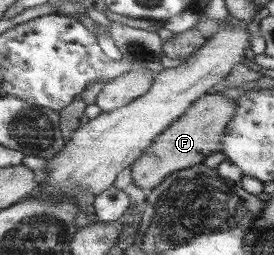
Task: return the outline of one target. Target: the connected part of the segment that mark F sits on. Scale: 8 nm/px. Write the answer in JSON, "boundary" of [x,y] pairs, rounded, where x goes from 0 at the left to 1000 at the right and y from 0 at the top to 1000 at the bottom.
{"boundary":[[[803,365],[726,380],[595,525],[566,537],[558,565],[482,643],[478,694],[493,729],[529,757],[573,737],[620,682],[748,635],[755,612],[807,596],[810,533],[865,439],[865,388],[814,380]]]}

